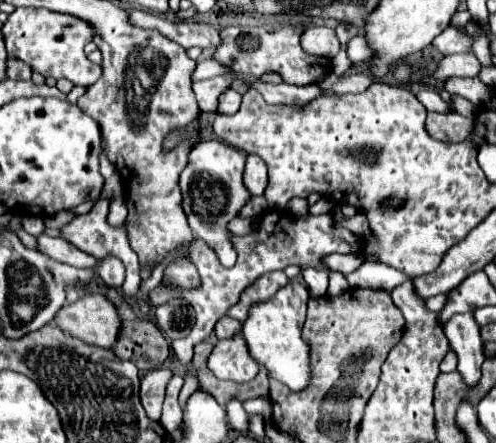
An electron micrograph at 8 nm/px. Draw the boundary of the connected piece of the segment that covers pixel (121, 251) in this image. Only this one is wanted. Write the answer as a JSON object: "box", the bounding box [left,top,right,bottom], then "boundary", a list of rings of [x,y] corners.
{"box":[61,200,141,298],"boundary":[[[97,200],[91,212],[73,218],[69,224],[65,224],[65,226],[61,228],[61,238],[65,238],[67,242],[71,242],[73,246],[77,246],[79,250],[83,250],[83,252],[95,256],[97,260],[105,258],[107,254],[117,256],[117,258],[125,264],[125,268],[127,268],[127,288],[123,288],[123,292],[125,292],[127,296],[135,298],[137,292],[139,292],[139,280],[141,280],[137,254],[135,254],[135,252],[131,250],[131,246],[129,246],[125,228],[123,228],[123,226],[121,226],[121,228],[111,228],[111,226],[105,222],[105,220],[107,220],[107,212],[109,212],[109,202],[107,202],[107,200]]]}

